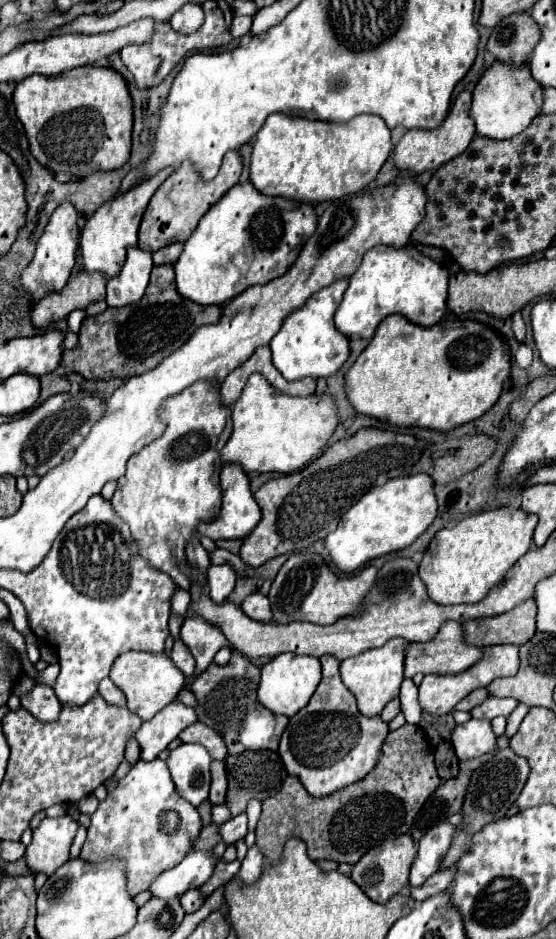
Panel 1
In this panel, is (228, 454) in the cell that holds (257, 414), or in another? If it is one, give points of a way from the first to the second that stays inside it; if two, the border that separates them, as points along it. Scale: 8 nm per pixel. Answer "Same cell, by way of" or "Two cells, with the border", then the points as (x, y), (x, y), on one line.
Same cell, by way of (246, 437)

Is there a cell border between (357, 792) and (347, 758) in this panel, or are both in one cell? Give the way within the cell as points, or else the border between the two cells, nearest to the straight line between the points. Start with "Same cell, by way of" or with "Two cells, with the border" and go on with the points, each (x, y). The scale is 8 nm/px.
Two cells, with the border (330, 795), (334, 791), (339, 791), (342, 787), (347, 787), (360, 779), (364, 779), (376, 766), (377, 762)

